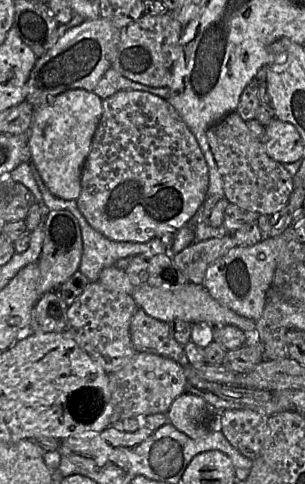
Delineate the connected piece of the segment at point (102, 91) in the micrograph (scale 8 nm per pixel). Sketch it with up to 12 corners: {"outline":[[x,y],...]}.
{"outline":[[109,68],[93,92],[102,100],[121,90],[139,90],[168,99],[168,87],[134,82]]}

